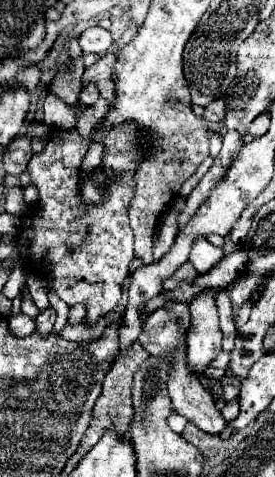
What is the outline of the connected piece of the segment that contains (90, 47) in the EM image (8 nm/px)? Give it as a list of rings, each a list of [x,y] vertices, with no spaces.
[[[90,27],[80,35],[80,47],[84,53],[104,55],[110,45],[112,45],[110,31],[106,31],[102,27]]]

